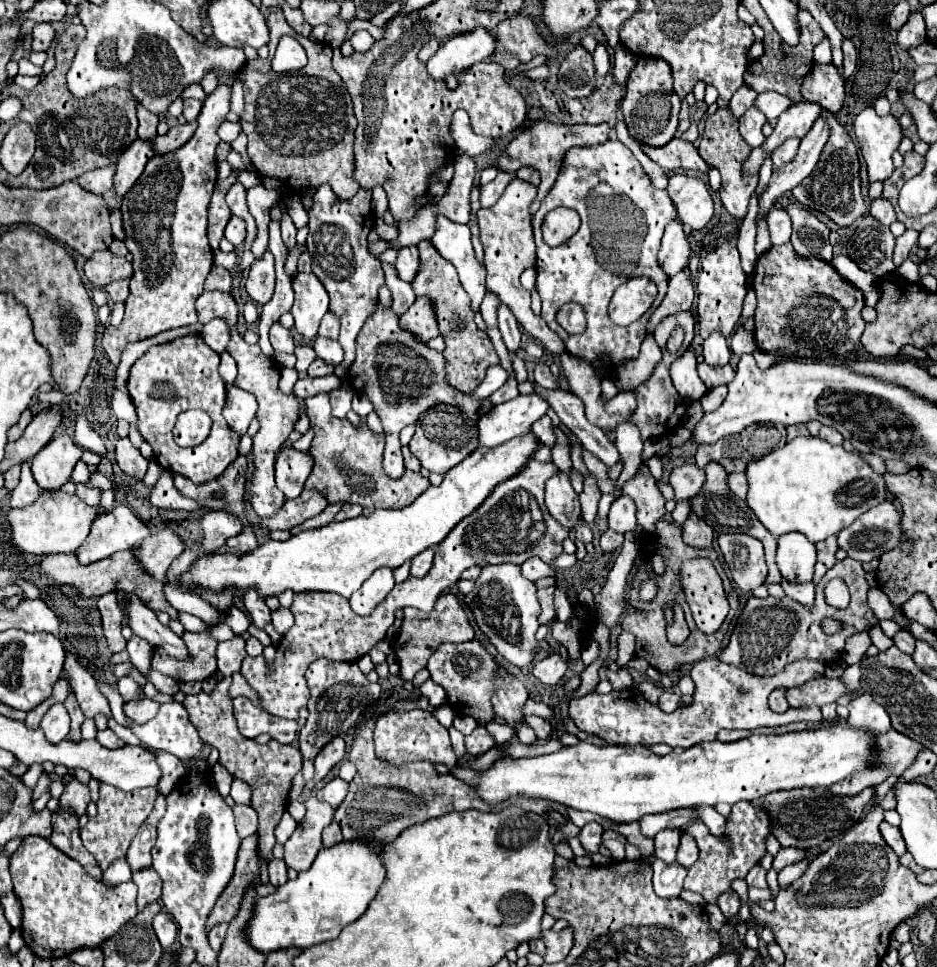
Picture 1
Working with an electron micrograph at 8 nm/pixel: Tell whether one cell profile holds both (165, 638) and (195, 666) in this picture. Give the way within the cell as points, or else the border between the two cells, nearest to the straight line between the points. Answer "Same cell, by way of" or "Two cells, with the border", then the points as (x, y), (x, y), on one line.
Two cells, with the border (154, 649), (163, 647), (163, 650), (166, 650), (166, 653), (170, 655), (171, 658), (179, 659), (180, 661), (188, 660), (189, 651), (182, 638)

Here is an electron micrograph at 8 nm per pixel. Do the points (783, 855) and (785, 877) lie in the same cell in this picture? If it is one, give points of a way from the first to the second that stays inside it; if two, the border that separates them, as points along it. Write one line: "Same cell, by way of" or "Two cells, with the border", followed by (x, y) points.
Two cells, with the border (779, 872), (783, 870), (786, 866), (796, 864), (805, 859)

